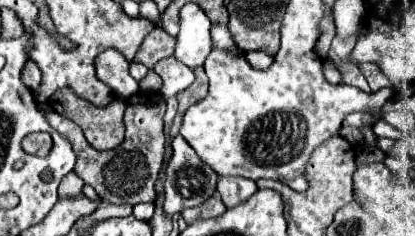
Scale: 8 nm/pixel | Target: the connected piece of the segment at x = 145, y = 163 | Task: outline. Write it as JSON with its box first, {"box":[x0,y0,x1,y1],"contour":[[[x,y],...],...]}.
{"box":[44,91,166,205],"contour":[[[138,91],[126,99],[126,113],[124,113],[126,139],[120,147],[112,151],[96,151],[94,147],[88,145],[82,129],[74,121],[58,115],[56,111],[44,111],[44,113],[48,123],[72,143],[74,153],[78,157],[74,173],[80,179],[84,179],[86,185],[94,187],[94,191],[102,201],[116,205],[124,203],[136,205],[156,199],[154,181],[158,179],[158,171],[162,167],[164,157],[164,121],[162,121],[166,113],[164,97],[162,101],[158,101],[158,95],[154,95],[154,91]]]}

